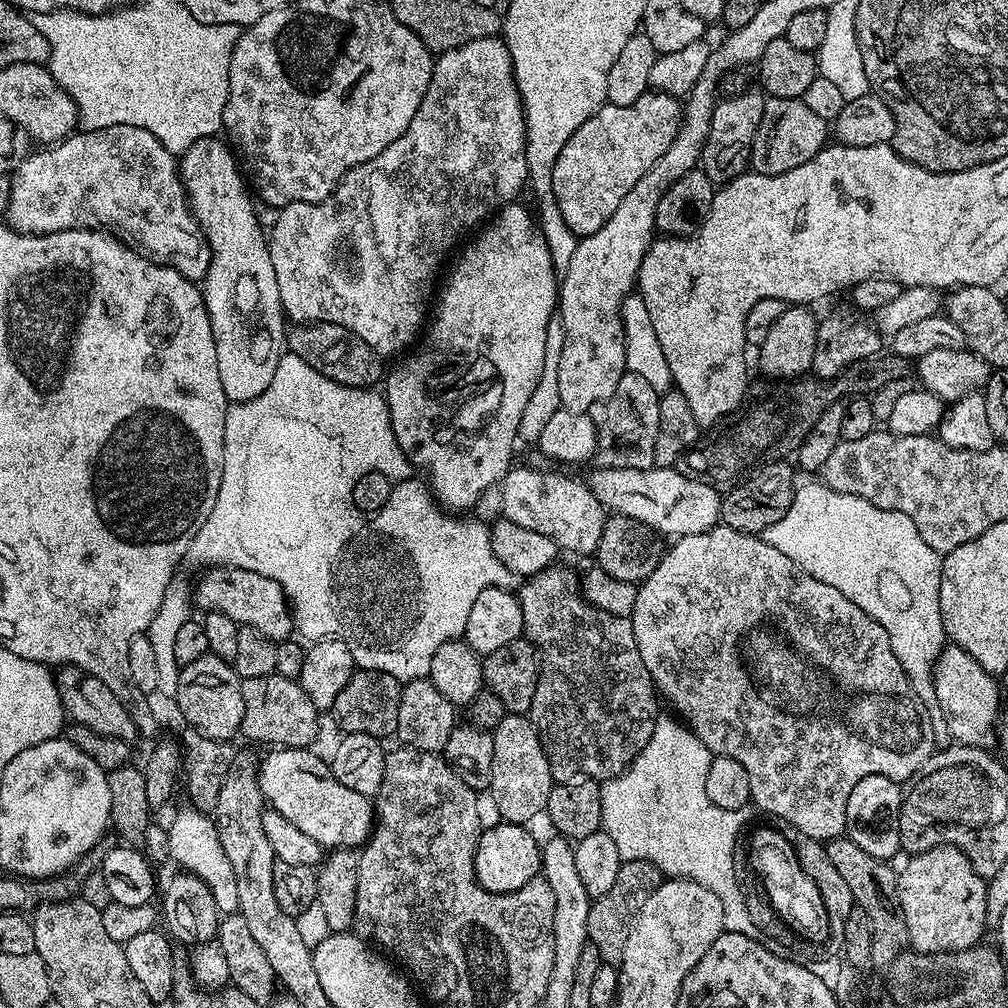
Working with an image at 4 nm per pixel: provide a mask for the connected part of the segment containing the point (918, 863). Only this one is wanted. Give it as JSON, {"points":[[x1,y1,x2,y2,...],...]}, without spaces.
{"points":[[945,842,935,847,909,855,904,869,899,869,896,878,896,897,900,903,900,913,906,922,908,943,917,953,958,952,975,947,984,932,984,922,989,921,988,886,985,877,980,876,966,858,966,854,955,843]]}

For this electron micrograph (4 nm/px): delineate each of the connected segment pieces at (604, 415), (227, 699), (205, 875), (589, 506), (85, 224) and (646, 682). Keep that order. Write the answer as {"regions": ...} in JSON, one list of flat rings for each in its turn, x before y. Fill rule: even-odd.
{"regions":[[[625,371,623,378,618,382,618,386,614,386,614,394,610,394,610,398,606,398,602,402,598,402,591,410,592,421,596,427,596,454,594,457,595,463,601,468,617,468,619,465,645,465,652,456,652,440,655,440,656,435,656,399,659,398,661,393,654,390,654,386,650,386,650,382,646,382,646,378,642,378,640,372]],[[211,654,198,658,198,662,183,665,174,695,184,715,185,725,211,740,231,741,231,736,239,733,242,722,241,679,229,661]],[[187,807,176,813,168,824,169,859,174,864,180,864,178,866,181,869,206,882,221,915,233,915,239,911,238,882,234,881,234,870,218,838,215,821,211,817,206,818,207,815,201,809]],[[515,468,505,473,500,486,503,517,528,530,546,534,561,549,588,555,595,553,608,514,587,485,543,469]],[[106,126,105,128,98,128,95,130,80,130,75,134,64,137,63,140,45,147,44,152,36,152,33,154,29,160,24,160,20,165,16,168,16,173,11,173,10,179,12,181,12,185,10,186,10,190,8,191,8,211,6,213,6,224,7,227,14,229,16,232,24,232,27,236,42,236,46,232,65,232,66,230,70,230,71,228,91,228,93,230,107,230,111,235,115,236,117,240,125,243,128,247,133,248,135,252,139,252,142,256,147,256,148,259,153,260,155,264,167,264,169,268,173,268,174,270,178,270,187,280,191,280,193,282,203,281,204,275,206,274,206,270,210,266,210,262,212,261,212,251,208,248,208,242,204,238,204,233,200,231,200,227,196,225,196,220,192,216,192,213,186,203,186,195,183,184,181,183,181,176,178,171,178,160,173,153,170,153,166,150,166,146,162,146,162,142,158,142,158,138,154,138,154,134,150,134,150,130,142,130,138,126]],[[553,566,529,576,518,588,524,636,536,647,540,657,538,686,534,690,530,719,538,730,555,783,571,784,581,778,597,782,613,780,632,765,646,742,650,742,650,734,661,715,661,701,638,650,631,619,595,608,584,599,578,576,570,569,560,567]]]}

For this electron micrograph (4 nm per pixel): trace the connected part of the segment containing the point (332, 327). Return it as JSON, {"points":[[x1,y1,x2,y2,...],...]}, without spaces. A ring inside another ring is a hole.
{"points":[[296,322,287,329,286,348,289,353,302,362,314,366,318,374,330,378,344,388,371,389,385,379,385,361,373,348,366,346,358,334,346,330,346,326,337,324,317,324,315,322]]}

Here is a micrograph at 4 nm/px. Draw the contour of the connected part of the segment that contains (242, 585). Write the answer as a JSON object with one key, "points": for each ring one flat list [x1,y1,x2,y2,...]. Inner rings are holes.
{"points":[[212,566,194,587,194,604,204,612,221,612,236,624,258,630,273,642,287,640,293,635,294,621,284,587,274,578,266,578,254,570]]}

